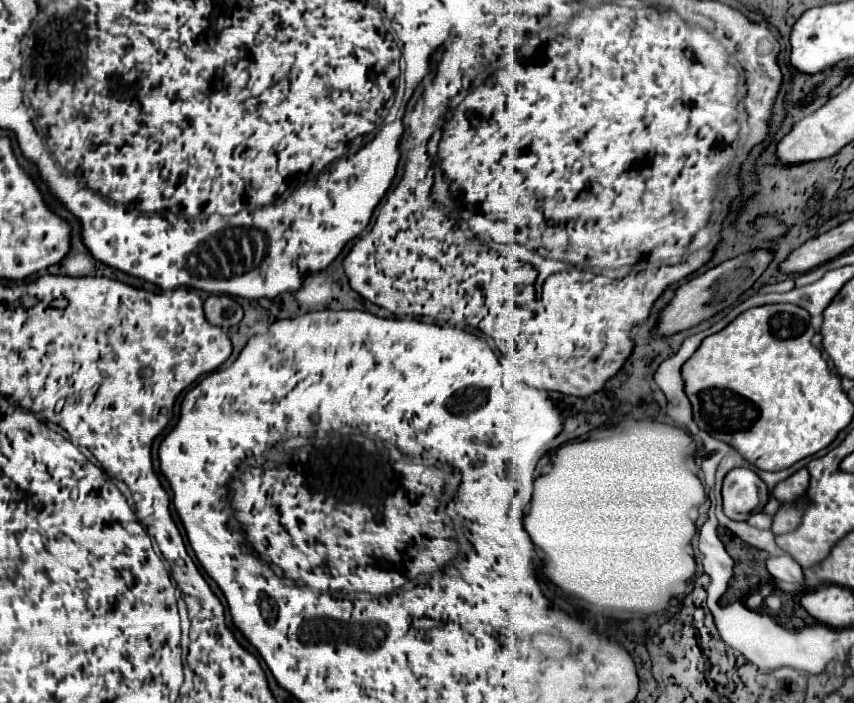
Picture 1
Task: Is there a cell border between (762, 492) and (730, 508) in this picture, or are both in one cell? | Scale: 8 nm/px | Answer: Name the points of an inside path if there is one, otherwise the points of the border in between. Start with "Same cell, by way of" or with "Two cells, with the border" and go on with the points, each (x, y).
Same cell, by way of (762, 491), (758, 482), (746, 481)

